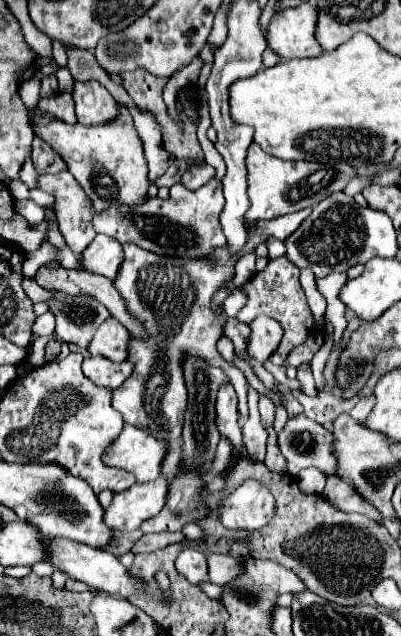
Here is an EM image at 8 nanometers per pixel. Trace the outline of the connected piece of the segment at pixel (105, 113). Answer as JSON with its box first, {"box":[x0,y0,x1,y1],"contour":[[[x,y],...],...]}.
{"box":[72,81,120,125],"contour":[[[98,81],[74,83],[72,97],[76,103],[78,123],[82,125],[110,123],[120,113],[118,101]]]}

